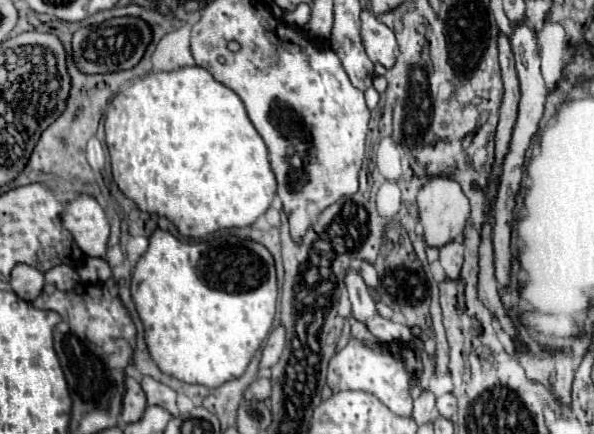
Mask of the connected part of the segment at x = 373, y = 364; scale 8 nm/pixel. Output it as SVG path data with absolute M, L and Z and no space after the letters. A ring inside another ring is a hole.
M350 340L346 348L342 348L328 366L328 386L334 392L340 390L364 390L380 398L394 414L398 416L410 416L412 414L412 396L410 396L410 382L412 374L404 368L402 360L392 352L372 350L362 346L356 340Z

